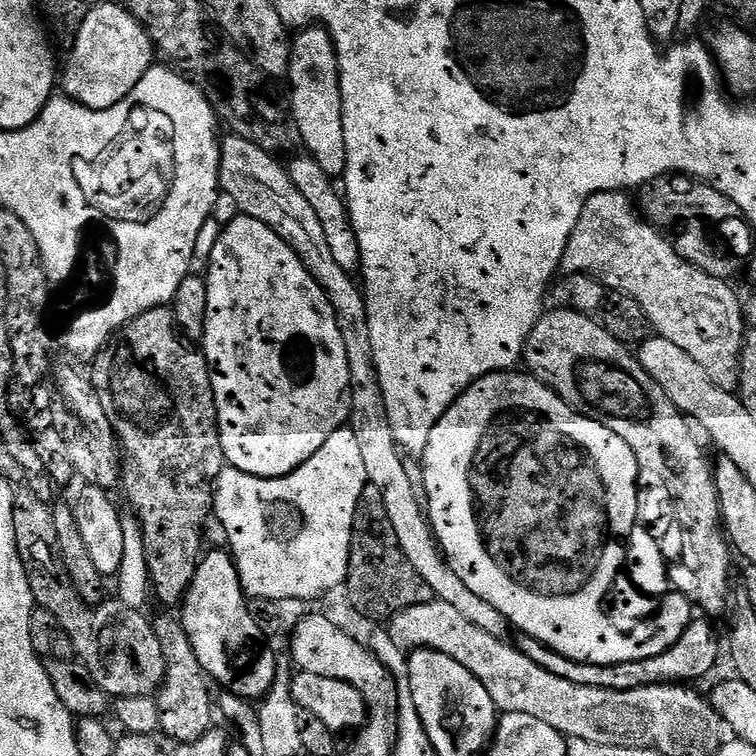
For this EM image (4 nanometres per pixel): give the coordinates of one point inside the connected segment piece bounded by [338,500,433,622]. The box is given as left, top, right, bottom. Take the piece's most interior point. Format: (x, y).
(380, 582)

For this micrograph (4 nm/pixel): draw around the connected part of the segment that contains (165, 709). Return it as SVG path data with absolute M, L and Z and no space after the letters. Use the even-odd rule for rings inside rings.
M179 623L166 625L164 632L162 628L159 639L160 652L164 655L164 682L154 699L160 715L160 731L176 744L193 744L214 724L214 700L208 697L208 688L204 685L206 673Z

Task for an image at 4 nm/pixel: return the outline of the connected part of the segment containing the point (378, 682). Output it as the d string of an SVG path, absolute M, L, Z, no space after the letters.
M308 616L298 621L294 628L295 624L291 629L292 660L299 671L341 680L357 688L368 702L387 698L388 688L384 683L388 680L388 672L383 662L374 653L367 652L354 637L347 636L334 621L324 616Z

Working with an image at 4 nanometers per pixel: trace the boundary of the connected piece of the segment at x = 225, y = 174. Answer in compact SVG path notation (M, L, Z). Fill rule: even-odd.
M229 135L228 141L224 144L224 149L220 148L218 152L218 185L236 203L236 212L249 216L250 218L258 218L258 222L262 222L266 226L270 226L270 230L274 230L274 234L278 234L278 238L282 238L282 242L286 242L294 249L295 252L303 253L304 249L304 212L306 216L306 205L301 194L288 179L285 165L279 164L277 157L271 152L262 150L258 146L254 146L254 142L246 142L240 136Z

